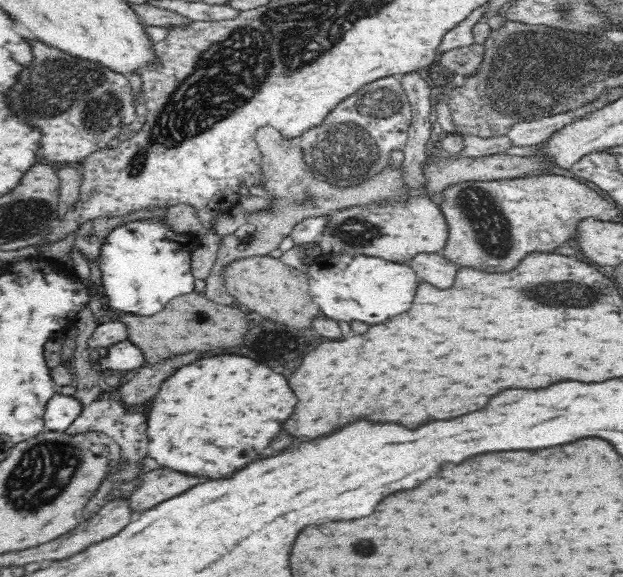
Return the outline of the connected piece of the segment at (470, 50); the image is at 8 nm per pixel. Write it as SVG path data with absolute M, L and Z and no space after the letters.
M473 43L451 52L441 54L440 62L459 79L461 76L469 77L481 64L484 57L484 46Z

